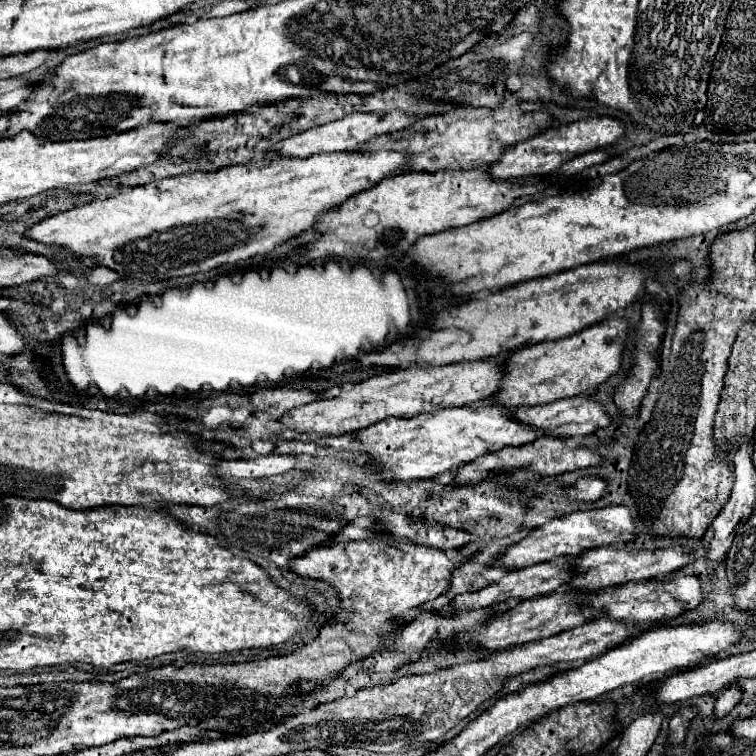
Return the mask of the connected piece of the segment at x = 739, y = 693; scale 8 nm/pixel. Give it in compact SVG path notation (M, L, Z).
M733 682L727 686L717 698L715 698L715 720L721 720L731 712L743 698L743 686L739 682Z

